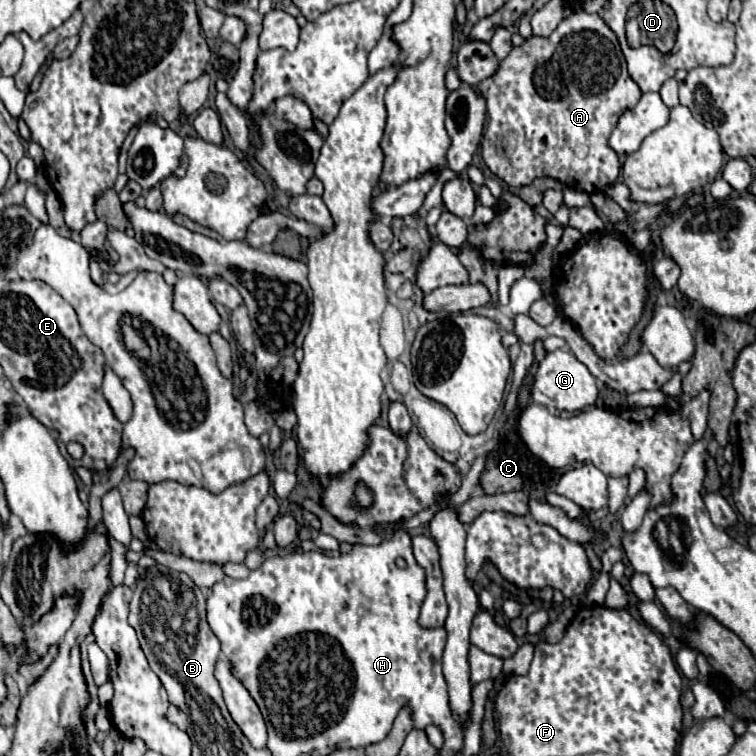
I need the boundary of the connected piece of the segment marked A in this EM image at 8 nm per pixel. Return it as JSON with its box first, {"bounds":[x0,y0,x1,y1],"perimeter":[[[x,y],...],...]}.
{"bounds":[475,11,641,193],"perimeter":[[[579,11],[563,19],[549,37],[531,35],[501,61],[493,77],[475,85],[475,91],[487,101],[487,127],[481,141],[481,155],[491,173],[507,187],[521,189],[535,179],[551,177],[569,189],[597,193],[617,181],[621,163],[617,153],[607,145],[607,139],[621,113],[635,107],[641,99],[641,91],[627,73],[627,63],[615,33],[599,15]]]}

